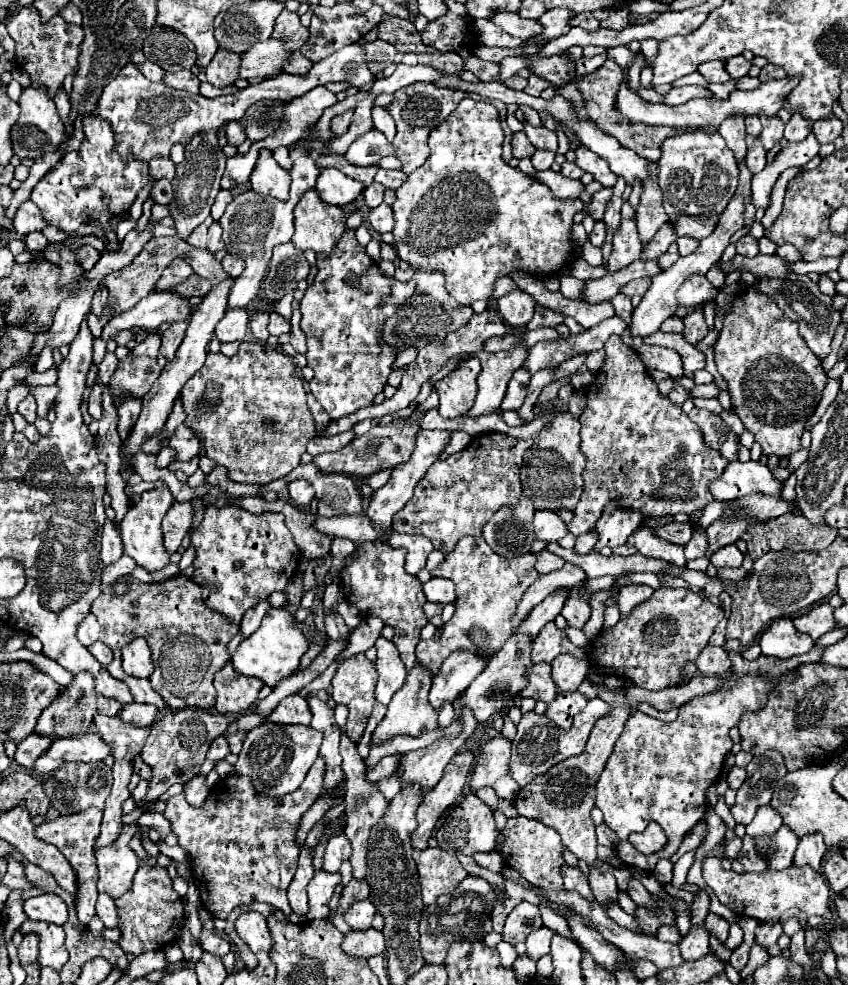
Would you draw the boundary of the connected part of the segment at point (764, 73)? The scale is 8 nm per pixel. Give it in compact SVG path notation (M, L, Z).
M767 64L767 66L761 70L759 80L763 82L763 80L773 80L773 78L785 78L785 70L779 68L779 66L775 66L775 64Z

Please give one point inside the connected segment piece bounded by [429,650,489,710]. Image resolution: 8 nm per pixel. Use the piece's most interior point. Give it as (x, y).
(457, 672)

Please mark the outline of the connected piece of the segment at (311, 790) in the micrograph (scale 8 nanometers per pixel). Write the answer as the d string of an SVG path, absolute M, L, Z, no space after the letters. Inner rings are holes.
M317 758L303 784L283 798L259 798L251 790L249 778L229 774L211 788L201 808L193 808L183 794L167 800L163 816L171 822L179 846L189 854L193 882L211 916L227 918L235 906L247 902L271 904L285 916L293 912L287 902L287 888L301 852L297 830L303 814L319 796L319 786L323 786L323 758Z

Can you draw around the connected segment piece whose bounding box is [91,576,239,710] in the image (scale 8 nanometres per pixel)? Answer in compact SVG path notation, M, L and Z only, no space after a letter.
M123 576L121 580L129 586L127 592L117 596L113 592L117 582L113 582L91 604L91 612L101 626L99 640L115 650L129 640L143 636L155 662L149 682L165 704L173 710L189 706L213 708L213 676L229 662L227 644L239 632L239 626L231 626L225 618L219 618L219 614L211 614L211 610L199 602L199 586L187 576L173 576L165 582L153 584L143 584L129 576Z

